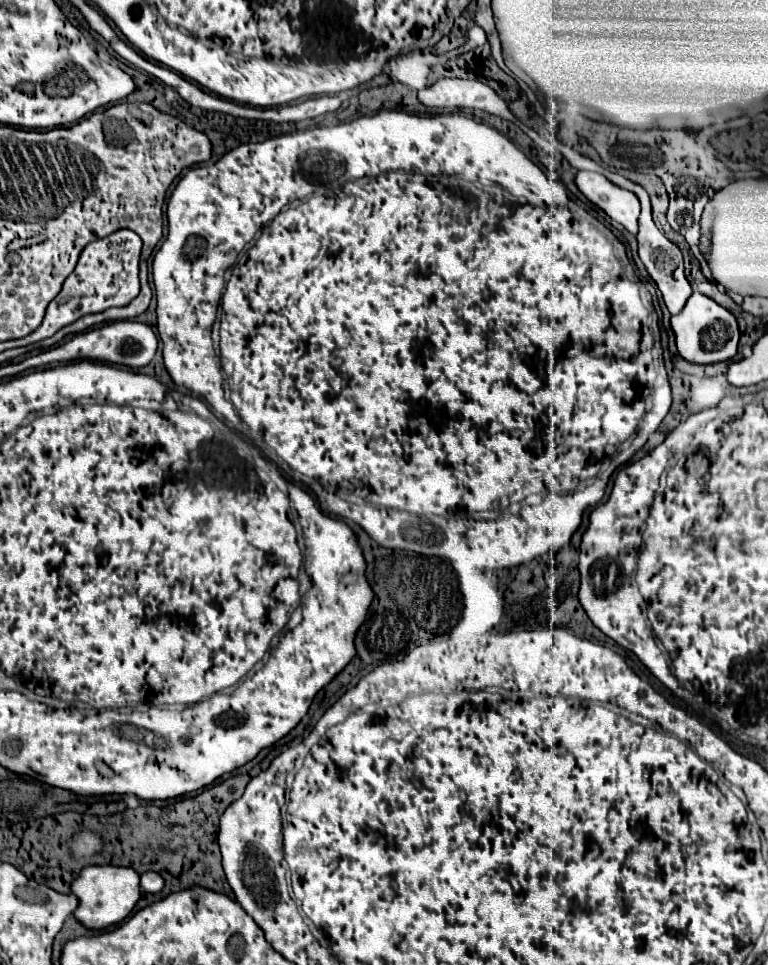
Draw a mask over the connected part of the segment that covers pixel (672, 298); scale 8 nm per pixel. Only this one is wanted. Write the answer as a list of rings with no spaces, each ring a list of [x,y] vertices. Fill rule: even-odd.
[[[560,144],[560,146],[564,146],[564,152],[562,152],[564,158],[566,158],[576,170],[594,170],[594,172],[600,172],[600,174],[604,174],[608,180],[612,180],[614,184],[618,184],[618,186],[622,186],[622,188],[634,192],[634,194],[640,198],[640,202],[642,202],[642,214],[640,214],[640,232],[636,234],[636,238],[638,238],[638,256],[640,256],[642,264],[646,266],[650,278],[658,284],[658,288],[660,288],[660,292],[662,292],[662,298],[664,298],[664,304],[666,304],[666,308],[670,310],[670,314],[678,314],[678,312],[684,308],[686,300],[690,298],[692,288],[690,288],[690,282],[688,282],[686,276],[684,276],[684,260],[682,260],[680,248],[678,248],[676,244],[672,244],[672,242],[656,228],[656,224],[654,224],[654,220],[652,220],[652,208],[650,208],[648,192],[646,192],[640,184],[636,184],[636,182],[632,182],[632,180],[628,180],[628,178],[624,178],[624,176],[620,176],[620,174],[614,174],[614,172],[602,168],[602,166],[596,164],[592,158],[582,156],[580,152],[572,150],[570,146],[566,146],[566,144]]]

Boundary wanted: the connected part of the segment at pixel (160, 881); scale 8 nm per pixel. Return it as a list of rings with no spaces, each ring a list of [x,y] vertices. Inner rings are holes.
[[[146,872],[140,876],[140,886],[146,890],[146,892],[160,892],[164,888],[164,878],[158,874],[158,872]]]

